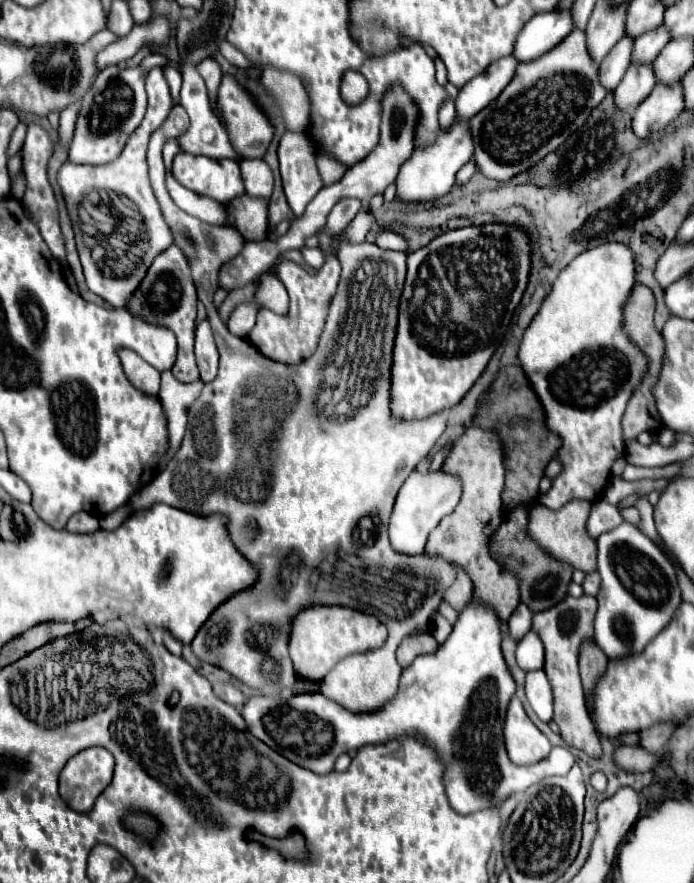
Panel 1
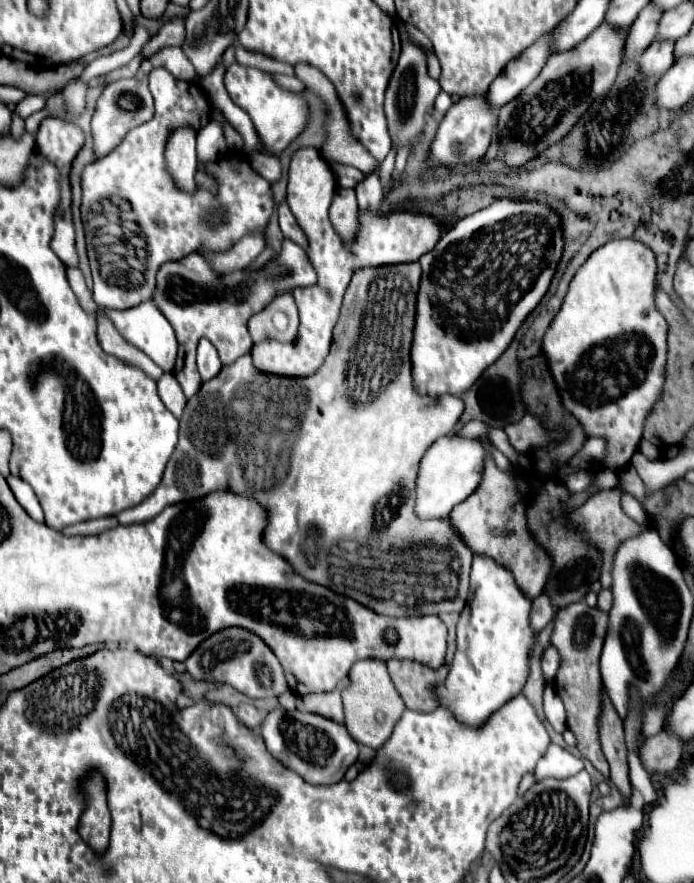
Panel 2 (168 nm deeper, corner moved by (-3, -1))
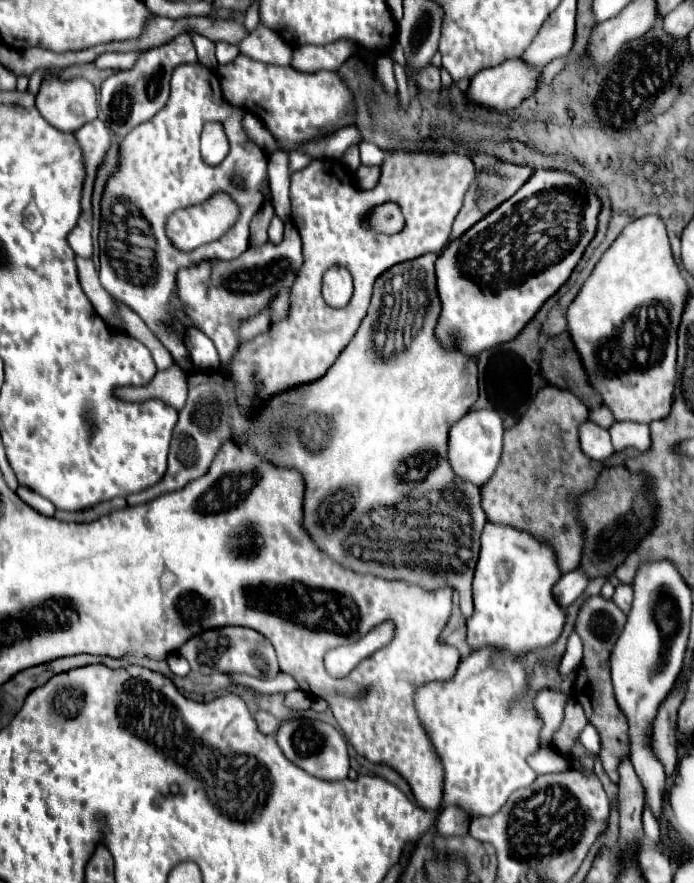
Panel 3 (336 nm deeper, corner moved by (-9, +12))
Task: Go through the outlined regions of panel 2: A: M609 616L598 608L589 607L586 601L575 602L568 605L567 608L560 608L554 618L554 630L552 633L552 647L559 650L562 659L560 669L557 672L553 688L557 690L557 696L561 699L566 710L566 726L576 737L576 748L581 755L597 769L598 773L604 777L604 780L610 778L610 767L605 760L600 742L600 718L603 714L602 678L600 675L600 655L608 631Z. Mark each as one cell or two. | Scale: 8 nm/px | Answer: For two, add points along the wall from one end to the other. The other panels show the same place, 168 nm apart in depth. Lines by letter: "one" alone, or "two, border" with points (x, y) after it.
A: one

